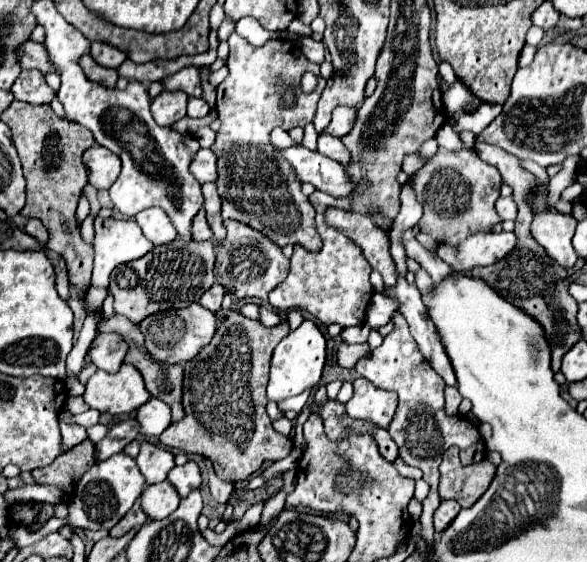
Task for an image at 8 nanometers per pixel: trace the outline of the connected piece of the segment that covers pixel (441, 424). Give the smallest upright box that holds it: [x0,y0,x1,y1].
[356,313,484,541]

